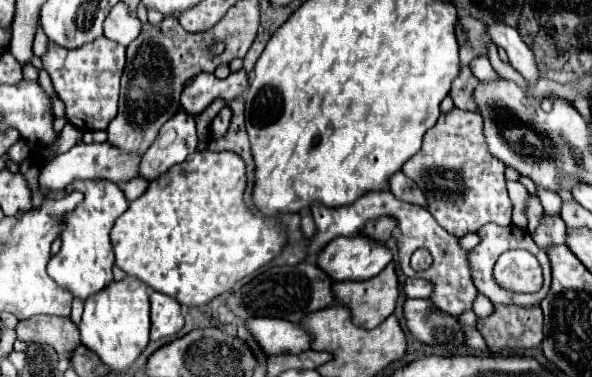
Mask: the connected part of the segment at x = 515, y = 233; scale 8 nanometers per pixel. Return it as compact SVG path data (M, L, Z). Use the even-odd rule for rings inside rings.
M483 226L483 230L479 230L479 236L481 236L481 242L479 246L475 246L471 250L471 270L473 270L473 278L475 278L475 286L481 294L485 294L493 304L515 304L515 306L521 306L521 308L533 308L533 306L539 306L541 300L547 296L549 288L551 288L551 264L549 264L549 258L547 254L543 254L543 250L539 250L539 246L535 246L531 234L527 230L521 230L517 226L507 226L507 228L501 228L501 226ZM511 248L523 248L527 252L531 252L533 256L537 256L541 268L543 268L543 288L539 292L533 292L533 294L519 294L519 292L509 292L505 288L501 288L495 278L493 278L493 264L497 261L498 257L505 252L505 250L511 250Z

